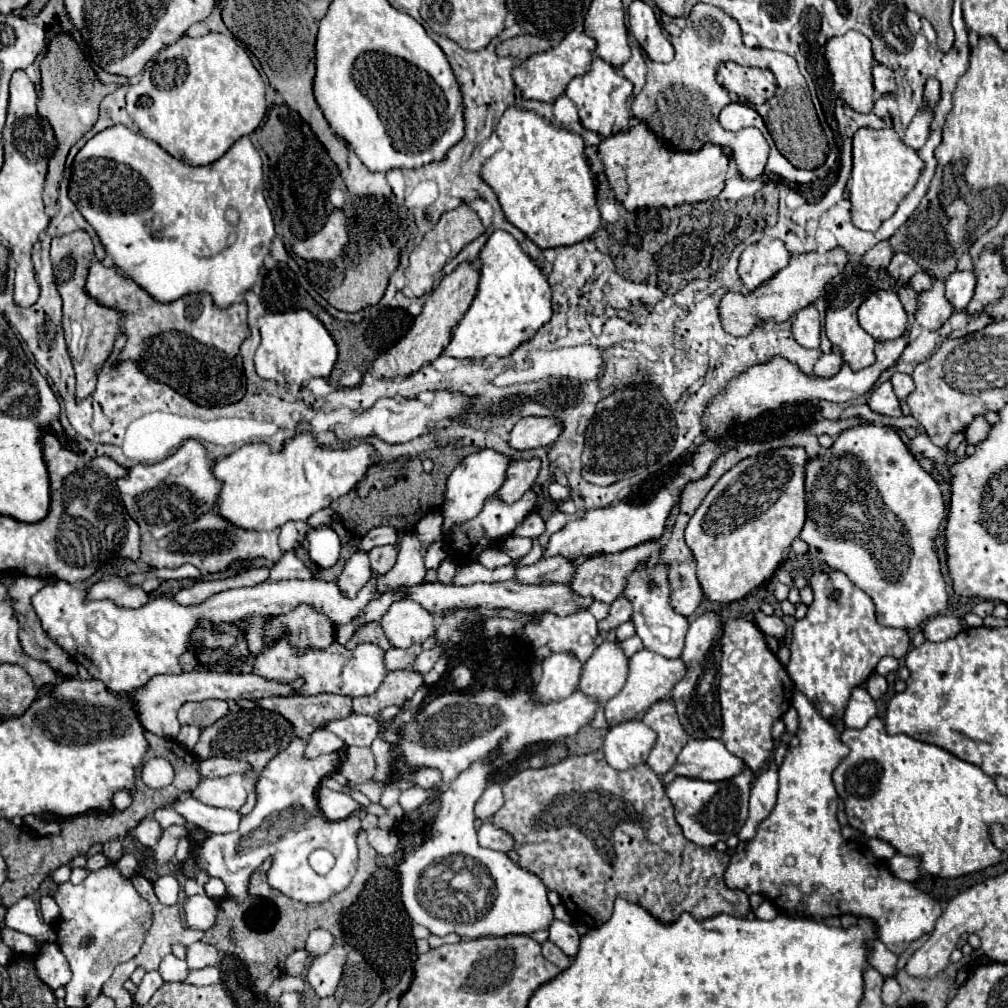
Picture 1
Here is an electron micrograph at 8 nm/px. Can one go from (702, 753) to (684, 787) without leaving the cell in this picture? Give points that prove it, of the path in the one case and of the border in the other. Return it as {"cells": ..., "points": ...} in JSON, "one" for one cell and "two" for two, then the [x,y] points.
{"cells":"two","points":[[665,786],[678,777],[694,778],[714,783],[722,782],[742,772],[744,765]]}

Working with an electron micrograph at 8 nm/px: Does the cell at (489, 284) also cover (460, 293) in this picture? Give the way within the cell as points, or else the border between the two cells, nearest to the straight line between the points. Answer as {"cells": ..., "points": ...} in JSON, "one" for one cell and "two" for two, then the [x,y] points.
{"cells":"two","points":[[447,346],[451,342],[455,326],[461,322],[467,310],[469,310],[471,302],[473,302],[477,295],[479,280],[481,279],[480,268]]}

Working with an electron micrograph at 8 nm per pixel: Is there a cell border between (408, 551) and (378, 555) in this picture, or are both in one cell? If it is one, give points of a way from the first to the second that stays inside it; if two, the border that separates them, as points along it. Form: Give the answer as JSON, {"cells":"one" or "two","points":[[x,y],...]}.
{"cells":"two","points":[[380,575],[387,574],[397,563],[398,546]]}

